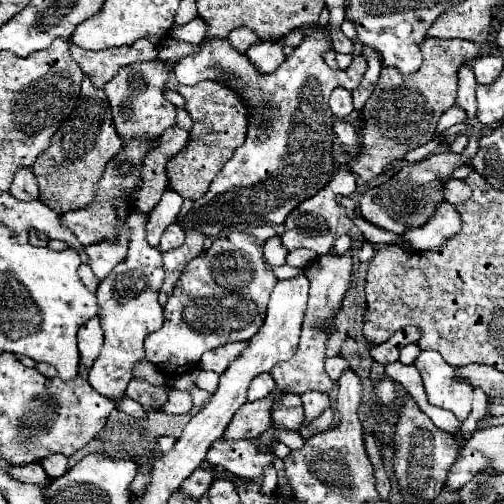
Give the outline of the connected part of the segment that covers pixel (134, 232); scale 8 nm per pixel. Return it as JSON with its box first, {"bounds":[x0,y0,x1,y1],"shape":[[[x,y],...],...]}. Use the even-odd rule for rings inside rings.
{"bounds":[89,212,163,400],"shape":[[[131,212],[127,226],[131,228],[129,254],[99,284],[95,294],[99,304],[101,328],[105,332],[105,344],[89,372],[89,384],[99,394],[111,400],[119,400],[125,394],[125,388],[133,378],[131,374],[133,364],[145,356],[143,352],[145,336],[155,332],[163,324],[163,308],[157,302],[163,284],[161,252],[157,248],[151,248],[145,240],[145,214]]]}

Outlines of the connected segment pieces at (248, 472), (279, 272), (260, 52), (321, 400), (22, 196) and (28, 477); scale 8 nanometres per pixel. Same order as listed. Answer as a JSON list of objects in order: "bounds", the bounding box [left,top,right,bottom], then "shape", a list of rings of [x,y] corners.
[{"bounds":[207,440,275,480],"shape":[[[217,440],[213,442],[213,448],[209,448],[207,462],[219,464],[225,470],[233,472],[235,476],[243,476],[247,480],[257,480],[263,476],[263,470],[273,466],[275,454],[259,452],[253,442],[249,440],[237,440],[237,442],[225,442]]]},{"bounds":[272,264,300,280],"shape":[[[287,264],[281,266],[273,266],[272,270],[278,280],[293,278],[300,272],[300,269],[291,267]]]},{"bounds":[247,40,285,74],"shape":[[[267,40],[267,42],[259,42],[253,48],[247,50],[247,58],[249,62],[263,74],[271,74],[275,68],[281,66],[281,62],[285,60],[283,54],[283,42],[281,40]]]},{"bounds":[301,390,331,422],"shape":[[[309,390],[301,396],[303,406],[305,406],[305,422],[317,418],[321,412],[325,412],[331,406],[331,396],[329,392],[319,392],[319,390]]]},{"bounds":[9,166,39,200],"shape":[[[29,166],[17,168],[9,192],[17,200],[37,200],[37,196],[39,196],[39,184],[37,184],[37,178],[35,178],[35,174],[33,174],[33,170]]]},{"bounds":[9,462,47,484],"shape":[[[33,462],[33,464],[23,464],[23,466],[11,466],[9,470],[9,476],[15,478],[15,480],[21,480],[21,482],[31,482],[31,484],[47,484],[47,476],[45,476],[45,470],[39,462]]]}]

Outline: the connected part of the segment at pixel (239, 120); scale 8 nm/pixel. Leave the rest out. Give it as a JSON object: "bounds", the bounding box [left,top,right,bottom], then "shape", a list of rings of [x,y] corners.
{"bounds":[167,80,249,200],"shape":[[[203,80],[195,86],[177,86],[177,92],[187,100],[185,110],[193,118],[193,130],[187,146],[167,162],[167,176],[169,186],[175,192],[179,192],[183,198],[197,200],[209,190],[211,180],[217,176],[223,164],[227,164],[233,152],[245,142],[249,110],[245,100],[233,88],[213,80]]]}

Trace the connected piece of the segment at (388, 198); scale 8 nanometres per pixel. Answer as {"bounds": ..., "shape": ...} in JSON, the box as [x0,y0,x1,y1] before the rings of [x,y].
{"bounds":[359,132,479,234],"shape":[[[473,132],[473,134],[469,134],[469,146],[461,154],[455,154],[455,152],[431,154],[429,158],[425,158],[421,162],[405,166],[393,178],[389,178],[389,182],[375,186],[375,188],[369,188],[361,196],[361,200],[359,200],[361,216],[367,222],[373,222],[379,228],[385,228],[385,230],[391,230],[391,232],[397,232],[397,234],[405,234],[409,228],[423,226],[435,214],[437,204],[445,202],[445,198],[443,198],[445,180],[453,178],[453,172],[457,168],[471,162],[477,150],[479,150],[477,136]]]}

